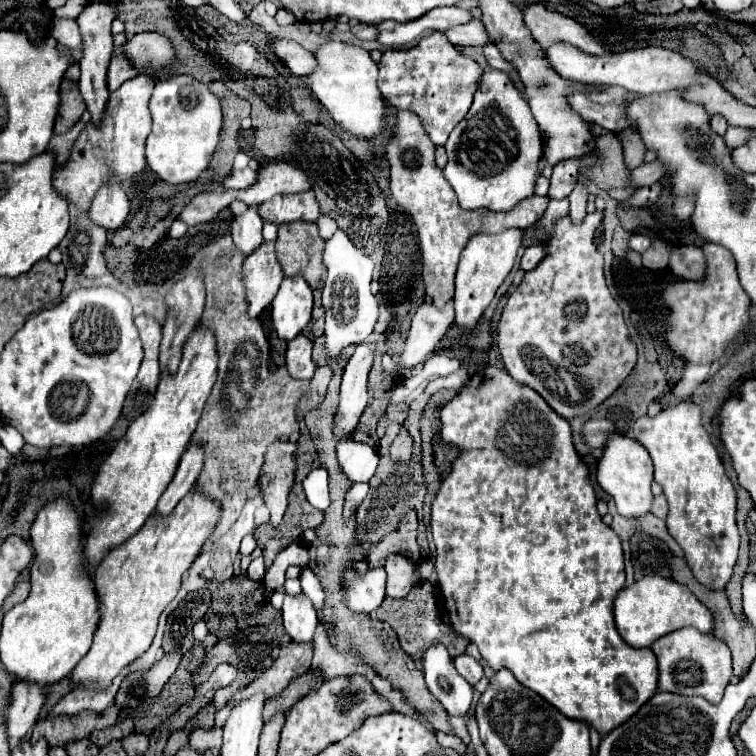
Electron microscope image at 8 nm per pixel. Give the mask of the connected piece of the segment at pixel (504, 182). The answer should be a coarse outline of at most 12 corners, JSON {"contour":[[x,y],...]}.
{"contour":[[486,66],[450,132],[462,208],[532,196],[540,132],[506,72]]}

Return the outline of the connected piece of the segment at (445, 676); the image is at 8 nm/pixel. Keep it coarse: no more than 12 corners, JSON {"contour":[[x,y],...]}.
{"contour":[[444,644],[422,652],[428,690],[450,716],[466,716],[472,686]]}

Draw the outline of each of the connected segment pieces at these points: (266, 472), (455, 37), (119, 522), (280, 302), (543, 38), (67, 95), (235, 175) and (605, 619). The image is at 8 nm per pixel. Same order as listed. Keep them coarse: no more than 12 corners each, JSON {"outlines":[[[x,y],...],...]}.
{"outlines":[[[296,442],[268,446],[260,482],[280,524],[296,474]],[[480,20],[442,32],[454,46],[482,50],[494,44]],[[198,324],[176,374],[104,460],[88,566],[140,530],[172,482],[216,382]],[[284,278],[272,300],[272,324],[294,340],[310,322],[312,288]],[[524,10],[526,26],[544,46],[568,42],[594,56],[608,50],[576,20],[546,10]],[[76,80],[60,86],[60,112],[54,134],[68,132],[86,104]],[[232,170],[226,188],[244,190],[258,178],[256,170]],[[486,366],[442,408],[454,630],[600,736],[658,690],[568,420]]]}

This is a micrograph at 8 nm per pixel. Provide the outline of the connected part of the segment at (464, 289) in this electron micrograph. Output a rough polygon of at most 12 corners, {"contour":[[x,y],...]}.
{"contour":[[522,230],[476,234],[456,272],[456,324],[472,330],[514,266]]}

